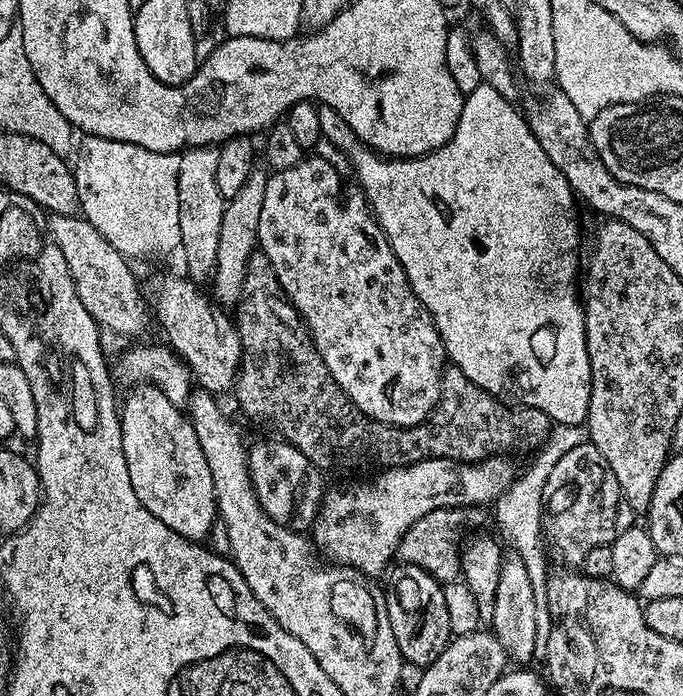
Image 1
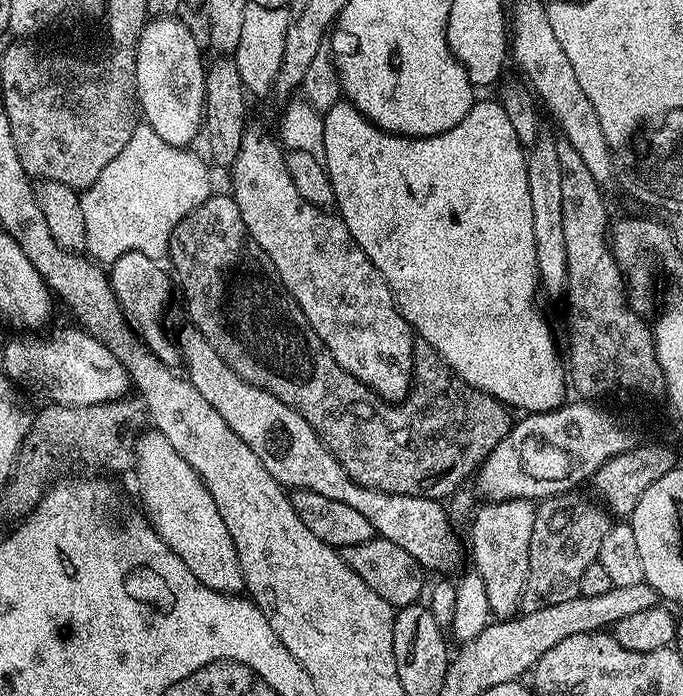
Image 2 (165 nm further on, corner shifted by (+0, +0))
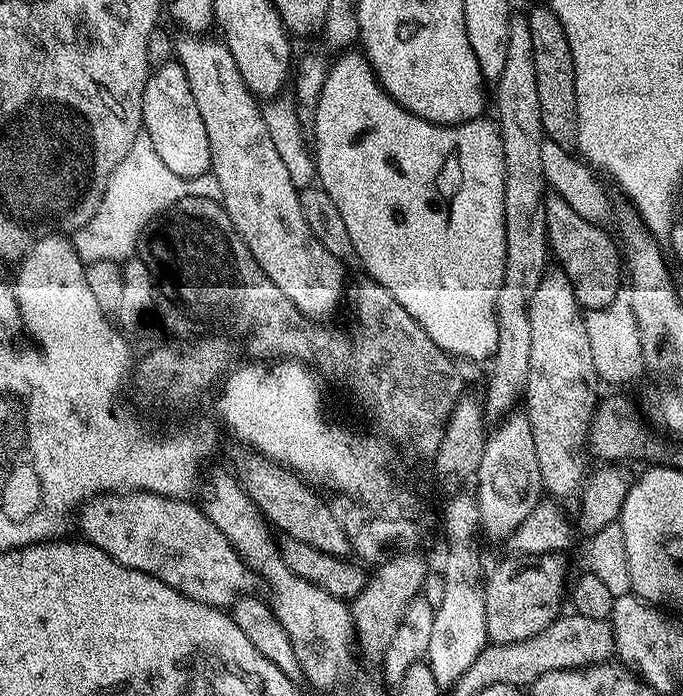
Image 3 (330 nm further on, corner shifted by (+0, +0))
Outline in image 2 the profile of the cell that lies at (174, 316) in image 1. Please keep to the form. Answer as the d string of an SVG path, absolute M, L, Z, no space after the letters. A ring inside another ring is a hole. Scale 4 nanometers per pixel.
M137 252L122 254L122 258L112 261L108 281L112 284L120 309L123 310L124 317L128 319L129 326L167 368L175 369L176 364L181 361L181 355L173 337L168 337L168 332L164 329L164 303L167 302L172 288L174 292L174 280L168 272L164 273L160 266L146 254Z

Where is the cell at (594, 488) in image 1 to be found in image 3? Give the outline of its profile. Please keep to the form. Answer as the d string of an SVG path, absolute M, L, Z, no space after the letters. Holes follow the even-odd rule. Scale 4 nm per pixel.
M549 554L547 556L537 556L529 559L525 568L516 568L512 564L500 564L496 569L489 571L485 583L485 610L486 610L486 630L488 638L494 644L510 644L534 638L550 622L561 615L560 599L565 599L566 584L564 588L564 579L568 576L568 568L564 565L563 555Z

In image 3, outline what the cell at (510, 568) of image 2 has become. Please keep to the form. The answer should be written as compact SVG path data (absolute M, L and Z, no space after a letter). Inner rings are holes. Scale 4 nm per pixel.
M513 410L495 425L484 441L482 462L474 477L474 495L481 512L480 529L492 540L507 541L522 522L538 506L544 492L542 474L538 470L538 454L534 450L534 434L528 413Z

